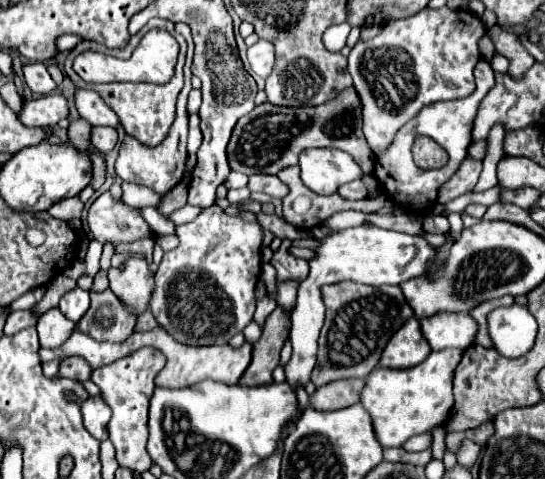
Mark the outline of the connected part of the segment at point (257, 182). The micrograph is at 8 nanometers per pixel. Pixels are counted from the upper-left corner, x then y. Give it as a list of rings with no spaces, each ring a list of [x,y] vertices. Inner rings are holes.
[[[251,175],[247,187],[251,191],[267,193],[267,195],[279,197],[279,199],[283,199],[287,195],[287,185],[281,183],[279,177],[275,177],[275,175]]]

